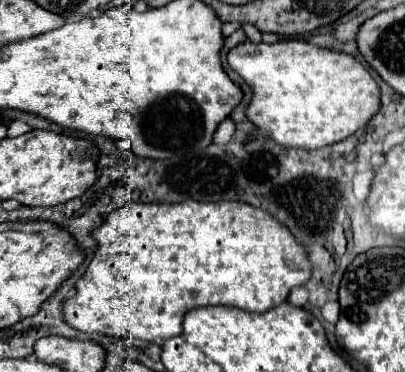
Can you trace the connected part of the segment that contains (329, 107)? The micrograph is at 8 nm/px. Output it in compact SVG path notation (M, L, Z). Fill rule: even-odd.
M280 40L274 44L244 42L238 48L230 50L228 64L252 86L254 96L250 106L246 108L248 120L282 146L314 150L336 144L364 128L370 118L380 110L378 82L352 54L346 54L342 50L338 52L302 40Z

